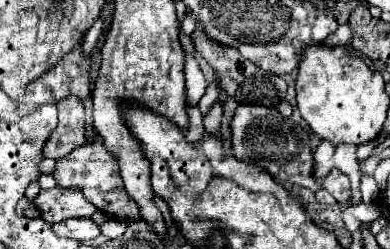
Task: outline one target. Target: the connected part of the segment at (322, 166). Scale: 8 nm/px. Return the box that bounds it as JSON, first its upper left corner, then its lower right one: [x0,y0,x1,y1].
[313,142,362,205]

